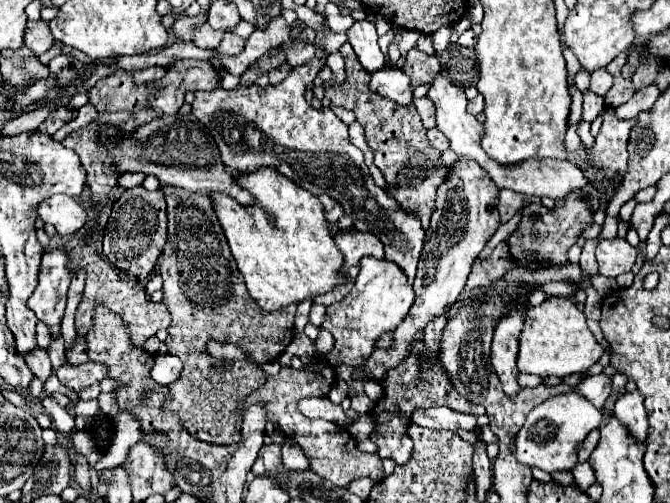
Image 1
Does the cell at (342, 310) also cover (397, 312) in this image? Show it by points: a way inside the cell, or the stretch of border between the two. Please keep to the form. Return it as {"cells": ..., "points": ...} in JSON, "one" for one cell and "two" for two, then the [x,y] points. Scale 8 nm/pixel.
{"cells":"one","points":[[343,309],[354,313],[359,302]]}

